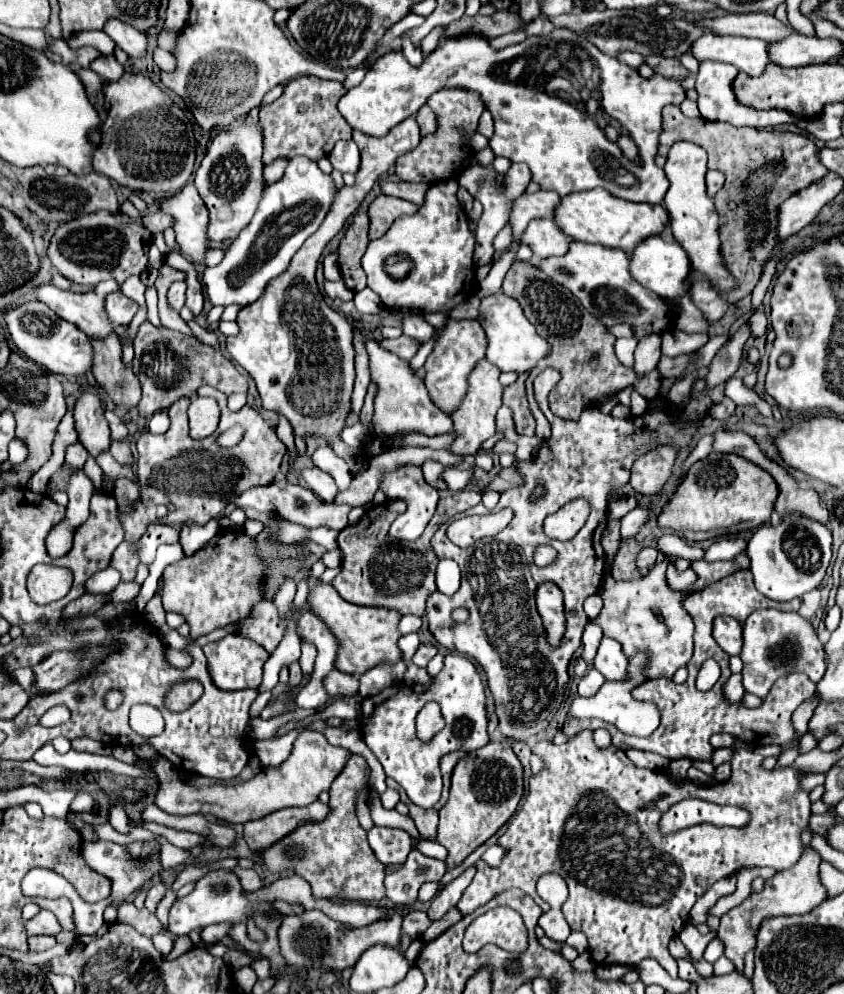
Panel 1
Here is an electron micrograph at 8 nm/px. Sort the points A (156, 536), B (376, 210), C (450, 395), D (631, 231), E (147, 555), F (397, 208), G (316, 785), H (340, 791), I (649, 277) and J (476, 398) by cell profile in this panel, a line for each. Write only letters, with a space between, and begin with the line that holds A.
A E
B F
C
D
G
H
I
J

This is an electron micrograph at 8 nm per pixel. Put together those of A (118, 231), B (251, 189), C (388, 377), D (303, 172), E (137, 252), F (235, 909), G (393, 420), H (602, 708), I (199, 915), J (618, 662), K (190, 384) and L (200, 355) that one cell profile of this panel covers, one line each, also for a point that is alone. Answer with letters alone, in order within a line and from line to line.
A E
B
C G
D
F I
H
J
K L

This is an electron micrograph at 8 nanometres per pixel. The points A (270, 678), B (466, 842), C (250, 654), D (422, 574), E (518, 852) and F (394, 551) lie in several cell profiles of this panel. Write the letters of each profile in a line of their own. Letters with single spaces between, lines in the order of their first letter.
A
B
C
D F
E

